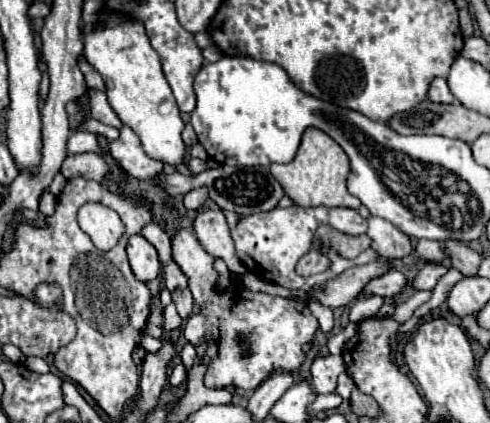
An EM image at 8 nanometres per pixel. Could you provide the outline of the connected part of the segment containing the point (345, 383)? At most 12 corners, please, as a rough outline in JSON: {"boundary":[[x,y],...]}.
{"boundary":[[346,371],[338,376],[336,394],[350,398],[354,381]]}

